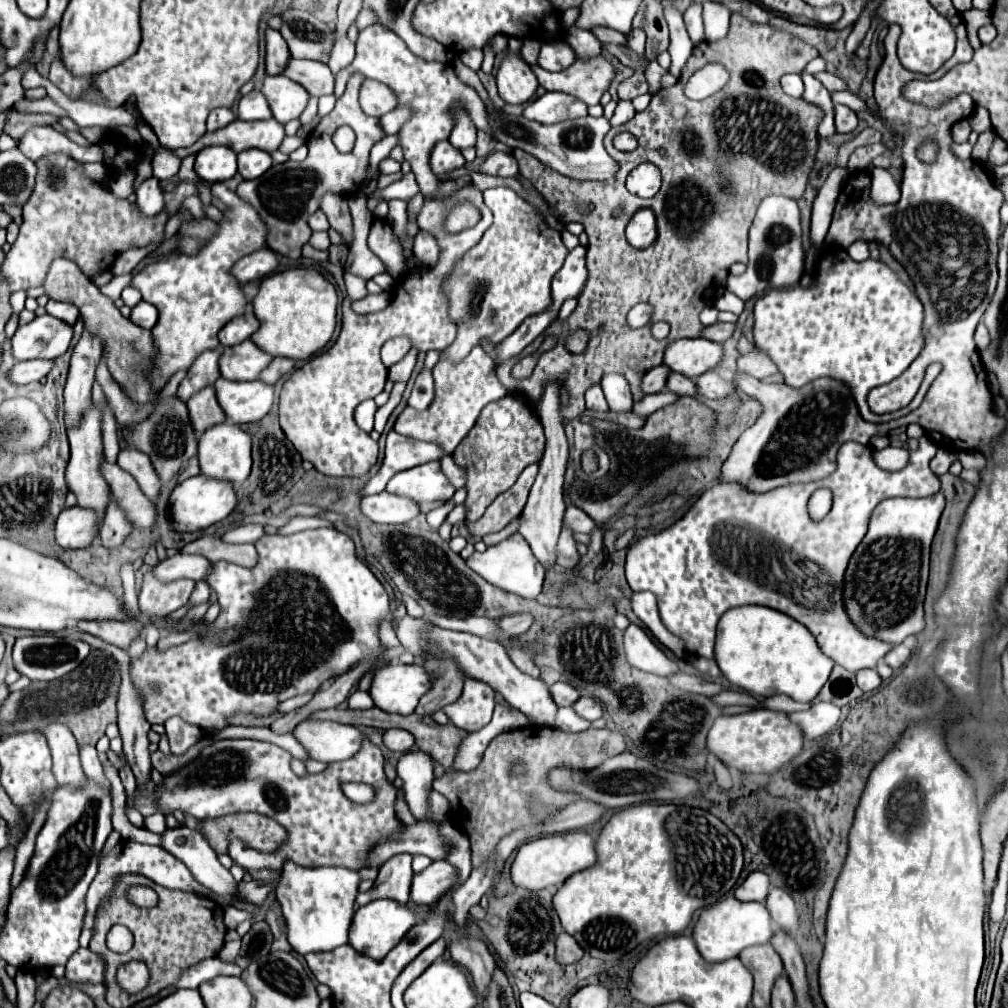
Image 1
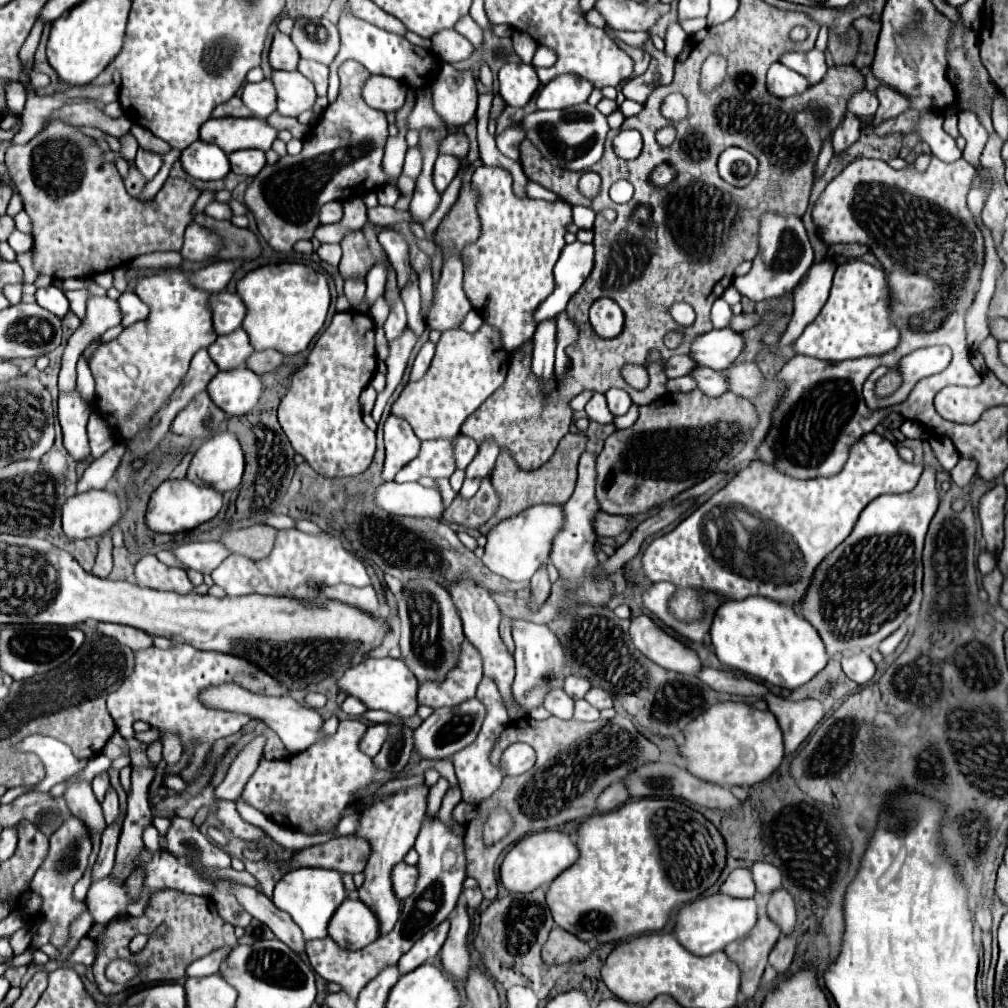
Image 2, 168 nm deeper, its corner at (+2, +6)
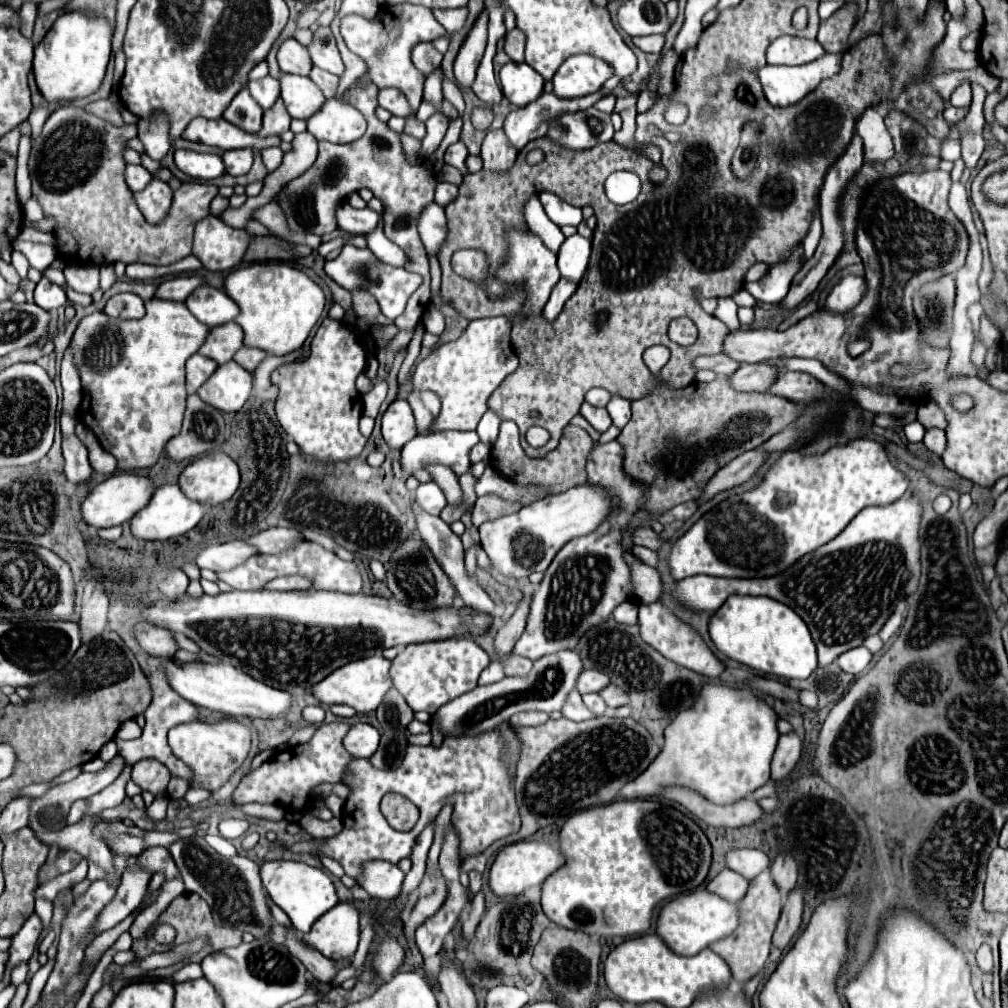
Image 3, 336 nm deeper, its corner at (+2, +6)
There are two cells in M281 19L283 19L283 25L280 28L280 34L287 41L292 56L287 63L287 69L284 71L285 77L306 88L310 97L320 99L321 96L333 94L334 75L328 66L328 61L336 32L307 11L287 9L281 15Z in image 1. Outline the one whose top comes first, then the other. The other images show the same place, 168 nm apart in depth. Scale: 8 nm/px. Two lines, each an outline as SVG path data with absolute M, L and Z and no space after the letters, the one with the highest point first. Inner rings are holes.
M287 9L281 15L283 25L280 34L287 41L292 58L318 60L318 62L328 63L334 45L336 32L331 30L325 22L317 19L314 14L298 9Z
M290 58L284 75L306 88L310 97L320 99L334 93L334 75L328 63Z

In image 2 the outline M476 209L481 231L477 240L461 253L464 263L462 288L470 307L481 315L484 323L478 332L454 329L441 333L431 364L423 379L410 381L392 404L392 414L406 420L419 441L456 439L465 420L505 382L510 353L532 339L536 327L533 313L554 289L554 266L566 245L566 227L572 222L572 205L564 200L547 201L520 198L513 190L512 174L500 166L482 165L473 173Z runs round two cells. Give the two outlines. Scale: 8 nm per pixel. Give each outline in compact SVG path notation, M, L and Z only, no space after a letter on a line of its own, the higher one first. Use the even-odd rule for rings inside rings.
M482 165L473 173L476 209L481 231L477 240L465 246L461 253L464 263L462 288L470 307L481 315L484 323L498 332L502 347L517 351L517 347L532 339L536 327L533 313L554 289L554 266L566 245L566 227L572 222L572 205L564 200L547 201L520 198L513 190L512 174L500 166Z
M483 323L475 333L468 333L462 329L442 332L426 375L418 382L410 381L406 384L397 401L392 404L392 414L406 420L419 437L419 441L456 439L465 420L505 382L510 366L510 353L502 347L498 332L487 323Z

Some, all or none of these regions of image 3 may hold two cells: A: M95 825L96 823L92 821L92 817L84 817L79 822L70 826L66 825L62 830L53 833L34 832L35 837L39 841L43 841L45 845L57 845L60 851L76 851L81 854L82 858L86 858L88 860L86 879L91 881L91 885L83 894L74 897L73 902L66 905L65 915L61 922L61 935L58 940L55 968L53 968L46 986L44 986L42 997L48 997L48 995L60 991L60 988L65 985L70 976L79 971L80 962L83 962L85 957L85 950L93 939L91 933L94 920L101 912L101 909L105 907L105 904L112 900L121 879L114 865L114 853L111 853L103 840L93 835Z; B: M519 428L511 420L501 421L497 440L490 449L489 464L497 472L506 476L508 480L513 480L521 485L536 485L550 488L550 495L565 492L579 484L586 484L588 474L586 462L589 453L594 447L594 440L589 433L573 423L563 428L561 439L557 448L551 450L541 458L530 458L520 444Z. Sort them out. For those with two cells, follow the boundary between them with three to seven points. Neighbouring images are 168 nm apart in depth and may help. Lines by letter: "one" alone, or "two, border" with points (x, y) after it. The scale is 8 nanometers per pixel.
A: two, border (91, 883), (95, 880), (103, 879), (111, 886), (116, 887)
B: one

